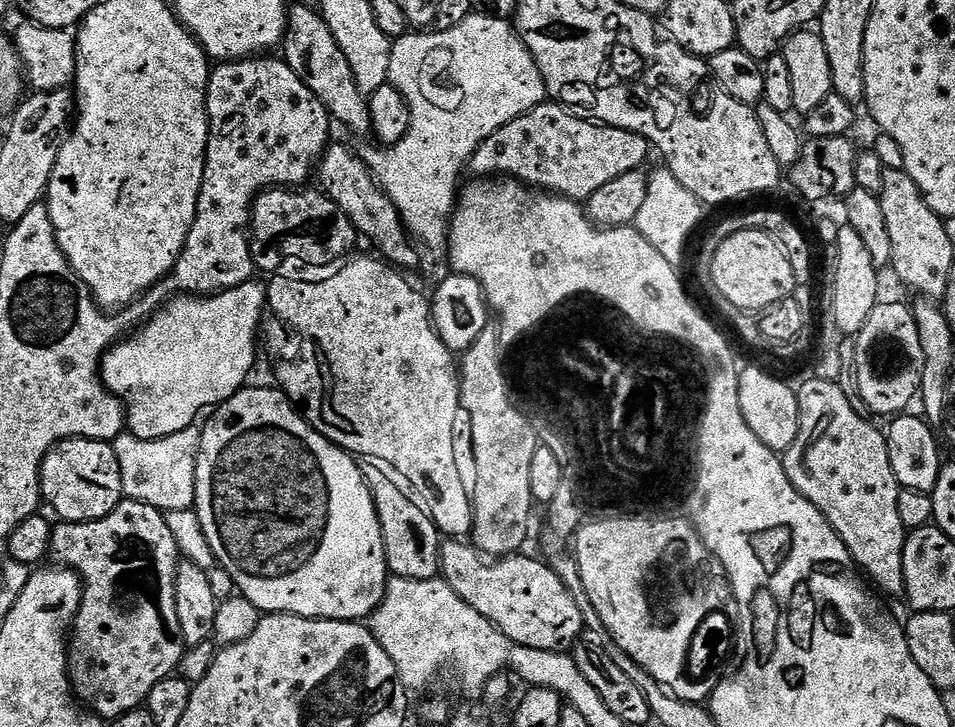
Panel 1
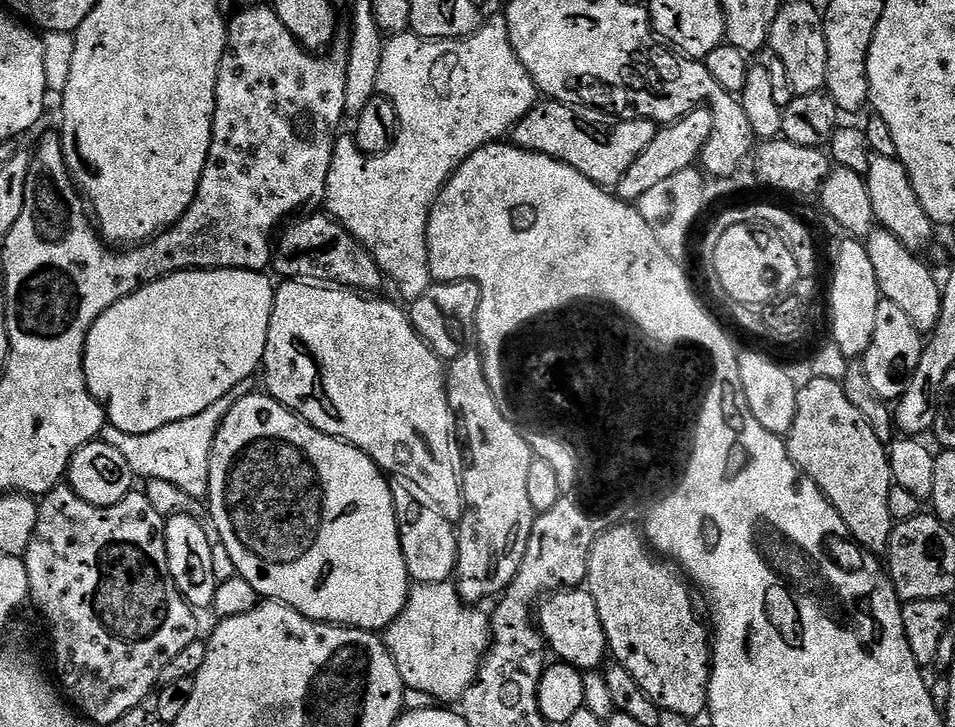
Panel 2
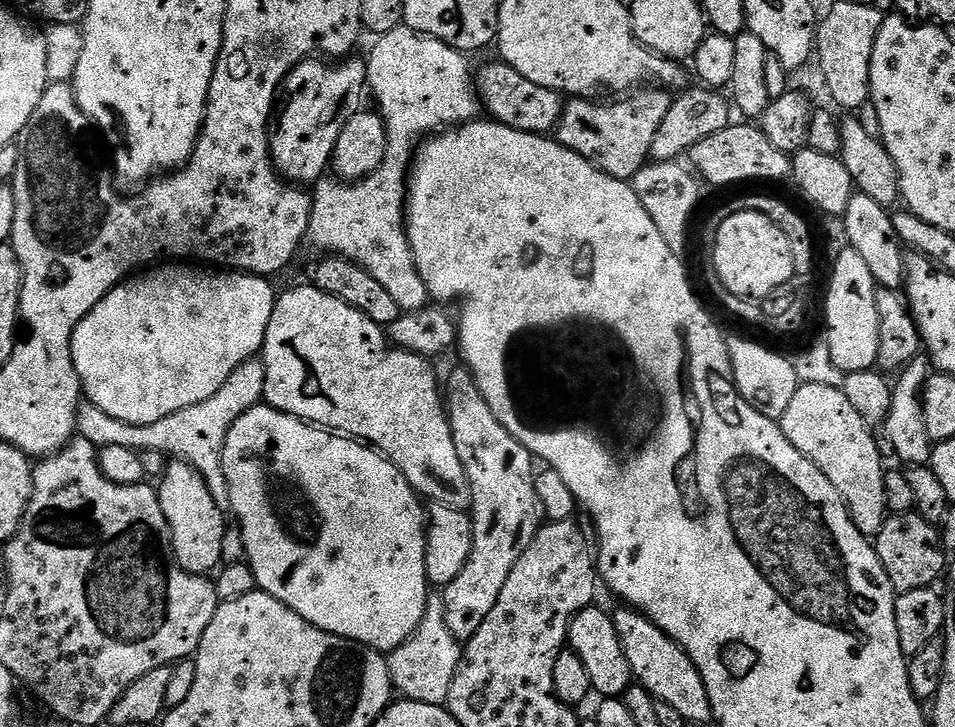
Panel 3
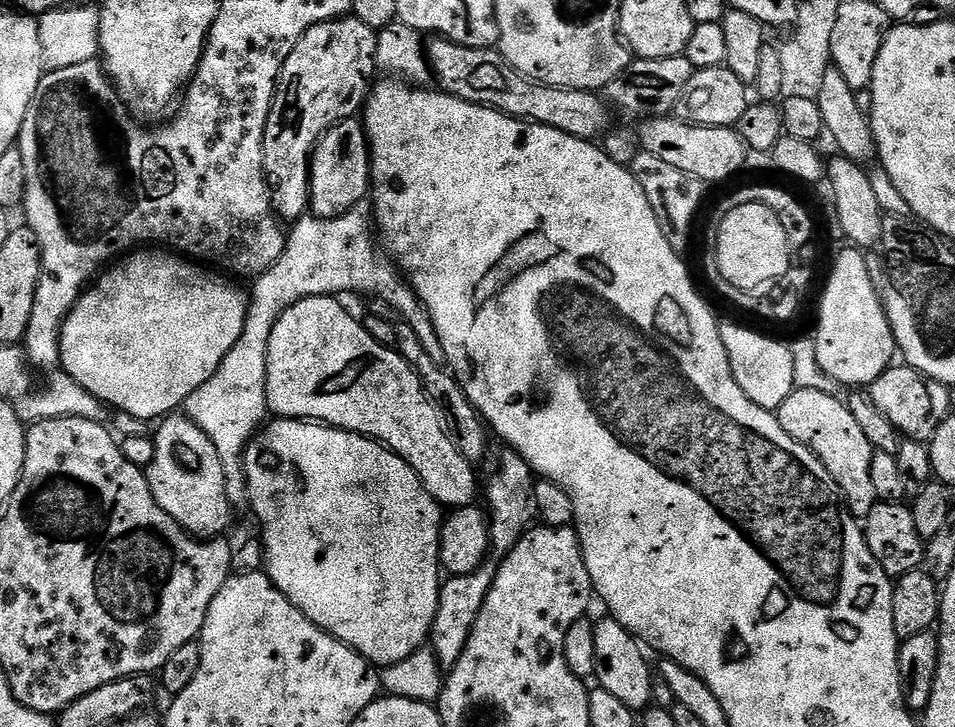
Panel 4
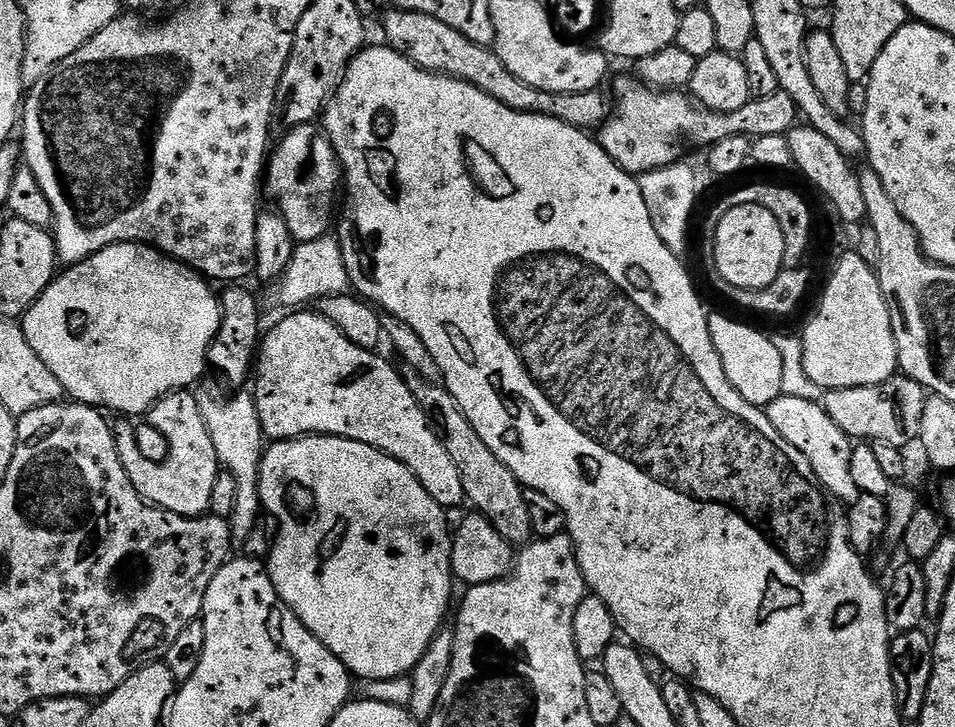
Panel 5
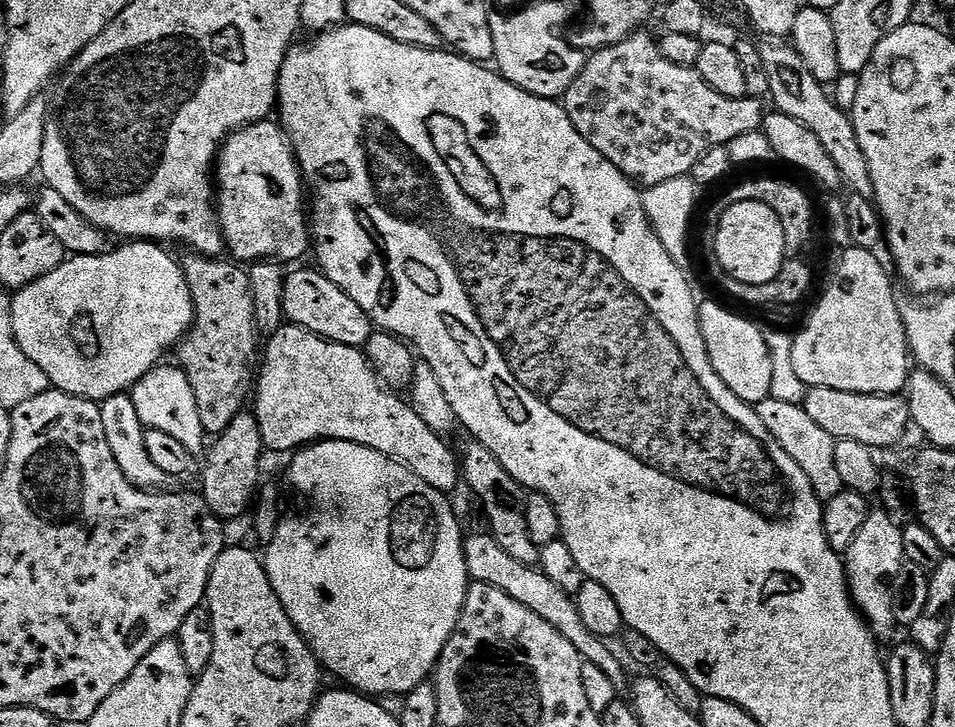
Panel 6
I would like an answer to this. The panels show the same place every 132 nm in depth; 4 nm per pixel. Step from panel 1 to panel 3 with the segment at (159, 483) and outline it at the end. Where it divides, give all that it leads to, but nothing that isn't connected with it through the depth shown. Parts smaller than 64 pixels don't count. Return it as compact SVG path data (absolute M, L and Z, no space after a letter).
M253 358L238 366L234 374L230 374L230 378L222 382L222 390L206 398L206 402L186 406L186 410L178 410L153 424L136 428L133 424L127 424L118 418L110 418L110 414L106 414L106 410L102 410L96 404L84 402L81 403L79 416L76 417L76 426L79 435L95 444L97 449L106 446L126 446L137 450L153 448L156 452L165 452L168 458L187 460L203 473L205 480L215 482L222 476L220 459L230 426L234 426L234 422L238 422L238 418L246 414L246 410L255 408L264 400L265 386L266 366L263 359Z

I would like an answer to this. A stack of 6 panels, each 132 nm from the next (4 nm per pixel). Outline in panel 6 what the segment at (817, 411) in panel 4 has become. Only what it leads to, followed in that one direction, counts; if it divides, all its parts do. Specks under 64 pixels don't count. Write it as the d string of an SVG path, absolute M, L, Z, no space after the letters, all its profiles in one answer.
M769 398L758 402L754 407L758 418L762 418L762 426L766 426L770 434L774 434L778 446L782 446L782 450L786 450L786 454L790 454L790 458L798 462L798 467L804 471L806 478L810 478L820 501L827 502L834 498L834 494L845 491L842 478L838 475L838 466L834 462L834 446L837 440L811 420L803 404L778 402Z

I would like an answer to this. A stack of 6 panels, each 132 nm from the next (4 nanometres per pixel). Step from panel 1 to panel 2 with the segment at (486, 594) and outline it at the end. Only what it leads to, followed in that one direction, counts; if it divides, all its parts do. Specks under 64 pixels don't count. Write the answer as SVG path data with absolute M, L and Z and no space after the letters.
M583 587L549 595L539 605L538 627L551 655L553 652L557 661L574 666L583 673L597 671L609 655L606 630L602 630L602 618L598 618L598 606L594 606L594 598Z

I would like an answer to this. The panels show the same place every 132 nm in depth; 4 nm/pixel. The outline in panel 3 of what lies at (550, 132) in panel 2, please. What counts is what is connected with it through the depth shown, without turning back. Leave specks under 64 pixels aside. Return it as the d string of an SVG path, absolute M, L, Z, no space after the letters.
M659 86L641 87L623 98L613 99L613 104L599 104L596 98L572 98L565 103L554 136L606 174L631 181L649 163L654 134L658 134L658 126L662 126L662 118L666 118L673 99L671 91Z

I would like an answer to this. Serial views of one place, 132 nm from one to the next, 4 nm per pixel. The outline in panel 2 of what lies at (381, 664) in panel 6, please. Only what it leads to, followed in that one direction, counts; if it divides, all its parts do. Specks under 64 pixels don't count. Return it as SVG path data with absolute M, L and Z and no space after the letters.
M253 394L242 398L226 414L218 434L214 438L214 446L210 450L210 486L206 512L212 515L211 527L216 527L215 535L225 544L227 553L236 567L236 575L246 578L250 586L265 601L276 600L279 604L290 606L301 612L306 618L318 620L321 624L334 624L346 628L360 628L373 634L383 633L402 614L408 601L410 581L406 570L406 558L402 558L402 542L400 527L396 517L396 507L392 497L392 485L389 477L381 472L376 463L362 450L336 436L326 434L314 426L310 426L295 412L291 412L284 404L279 404L273 396Z

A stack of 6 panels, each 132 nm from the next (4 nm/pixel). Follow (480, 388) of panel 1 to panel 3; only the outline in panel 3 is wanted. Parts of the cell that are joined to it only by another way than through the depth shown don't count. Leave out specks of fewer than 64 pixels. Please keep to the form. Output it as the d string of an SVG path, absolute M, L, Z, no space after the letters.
M459 366L442 384L442 399L448 413L448 425L458 450L458 458L468 472L472 491L472 549L462 574L443 589L446 626L454 638L467 642L486 622L486 614L494 610L510 570L530 546L542 527L542 509L536 493L534 457L520 441L498 422L494 410L486 402L482 390L467 367Z

